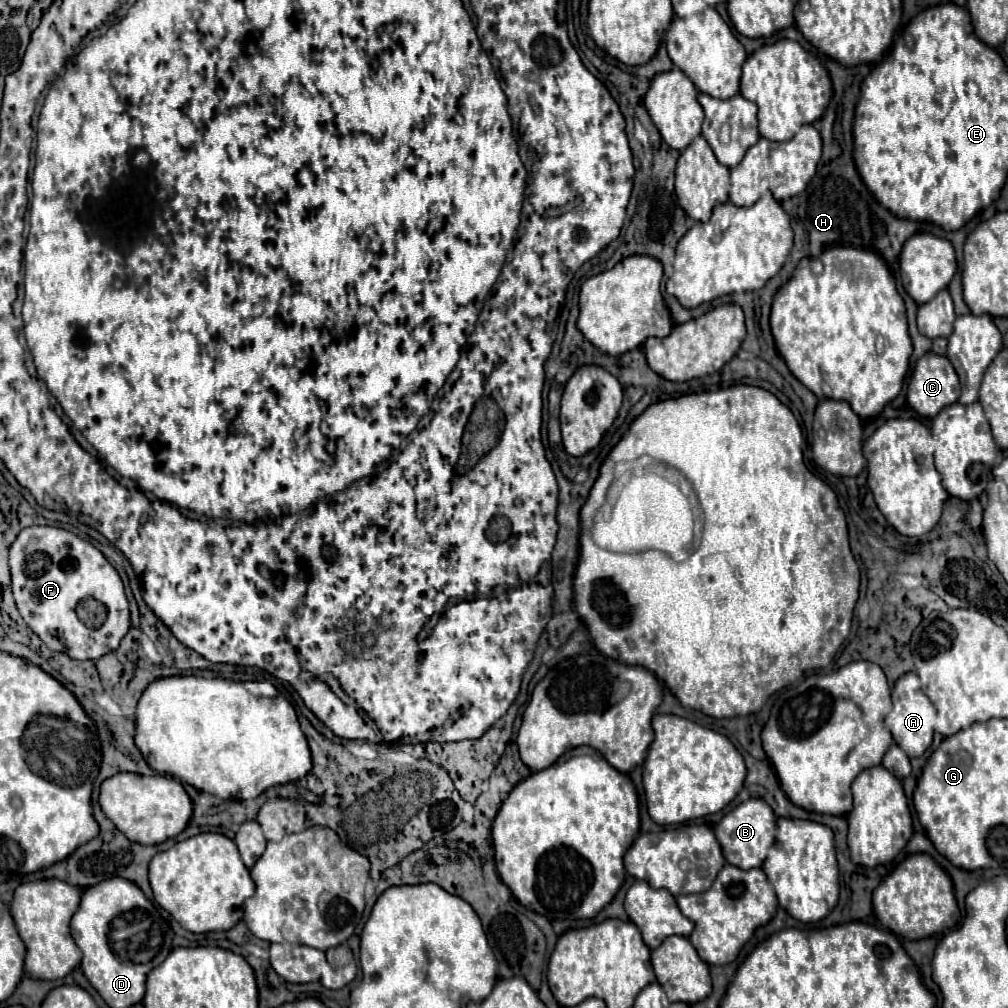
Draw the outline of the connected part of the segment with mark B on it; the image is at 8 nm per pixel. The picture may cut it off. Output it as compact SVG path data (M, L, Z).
M748 799L748 801L740 803L736 809L732 809L728 815L724 815L724 819L714 829L714 835L716 835L718 843L722 845L722 853L724 853L726 861L730 865L748 869L748 867L762 865L766 851L772 845L774 831L776 831L776 815L770 809L770 805L762 799Z

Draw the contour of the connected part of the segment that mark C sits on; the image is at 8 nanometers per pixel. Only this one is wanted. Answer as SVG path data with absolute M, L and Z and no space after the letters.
M928 351L924 357L920 357L916 361L912 379L908 381L906 401L918 415L934 417L948 403L956 403L958 397L960 397L960 381L958 381L958 375L956 375L952 363L944 355L936 355L932 351Z

